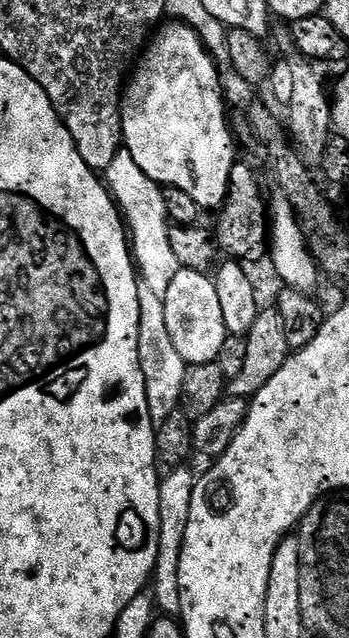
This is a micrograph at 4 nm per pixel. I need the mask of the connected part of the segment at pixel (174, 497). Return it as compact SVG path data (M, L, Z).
M184 464L168 469L167 474L162 475L159 484L161 528L159 529L157 564L153 575L153 595L156 607L167 616L181 615L181 592L183 591L179 579L181 548L185 544L185 528L189 528L189 508L193 504L193 488L197 481L196 471L191 471L189 467L190 465Z

